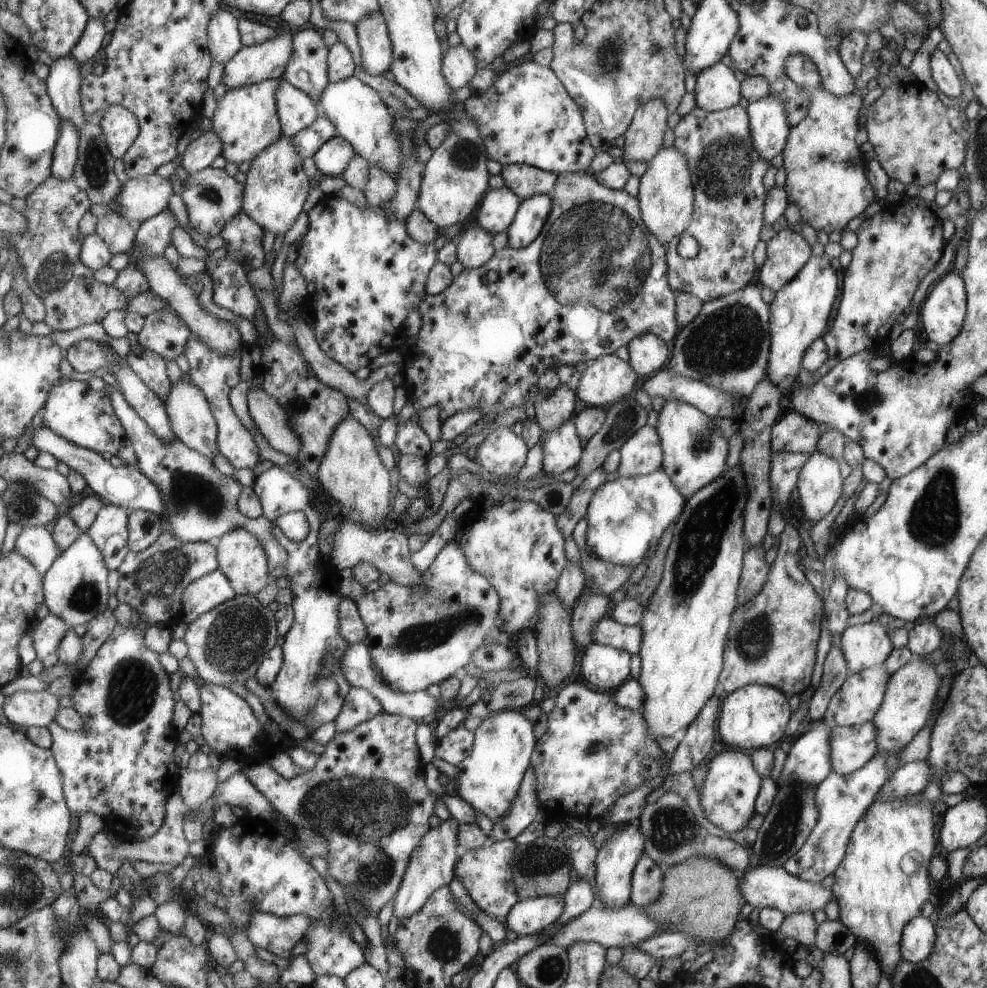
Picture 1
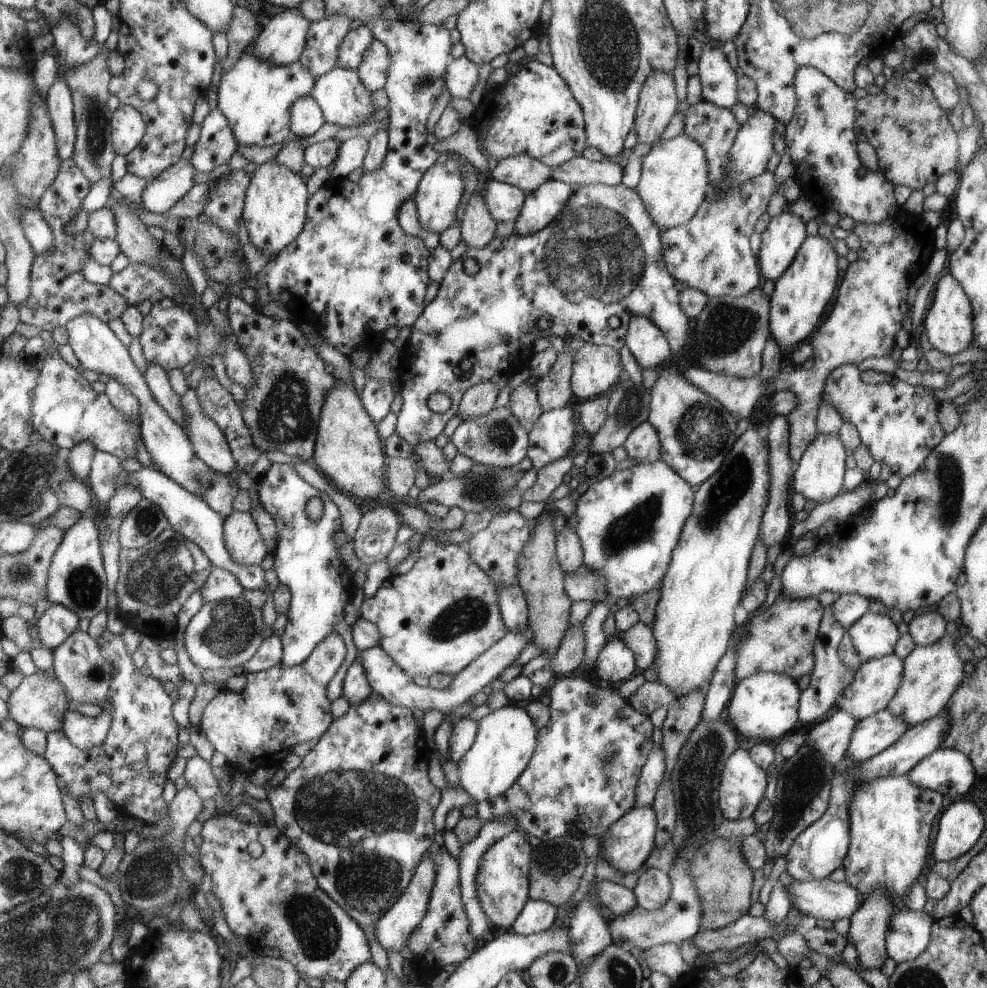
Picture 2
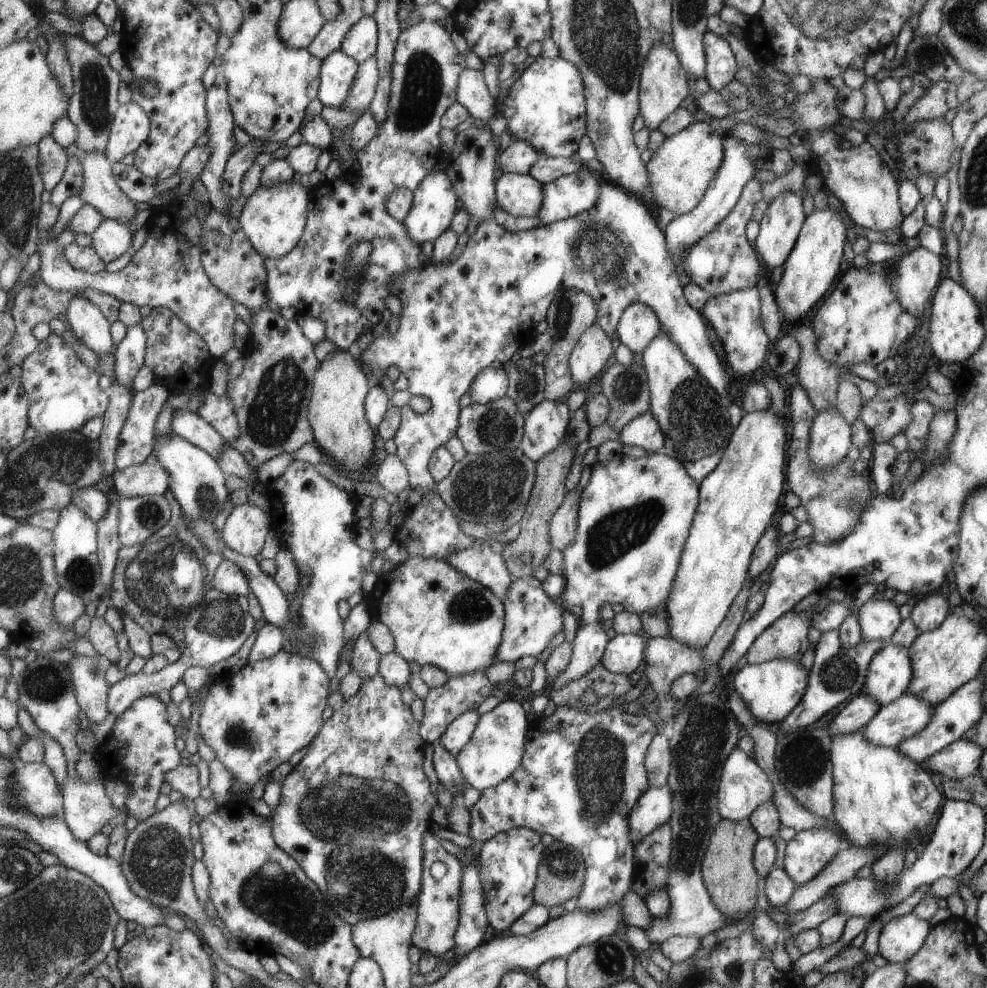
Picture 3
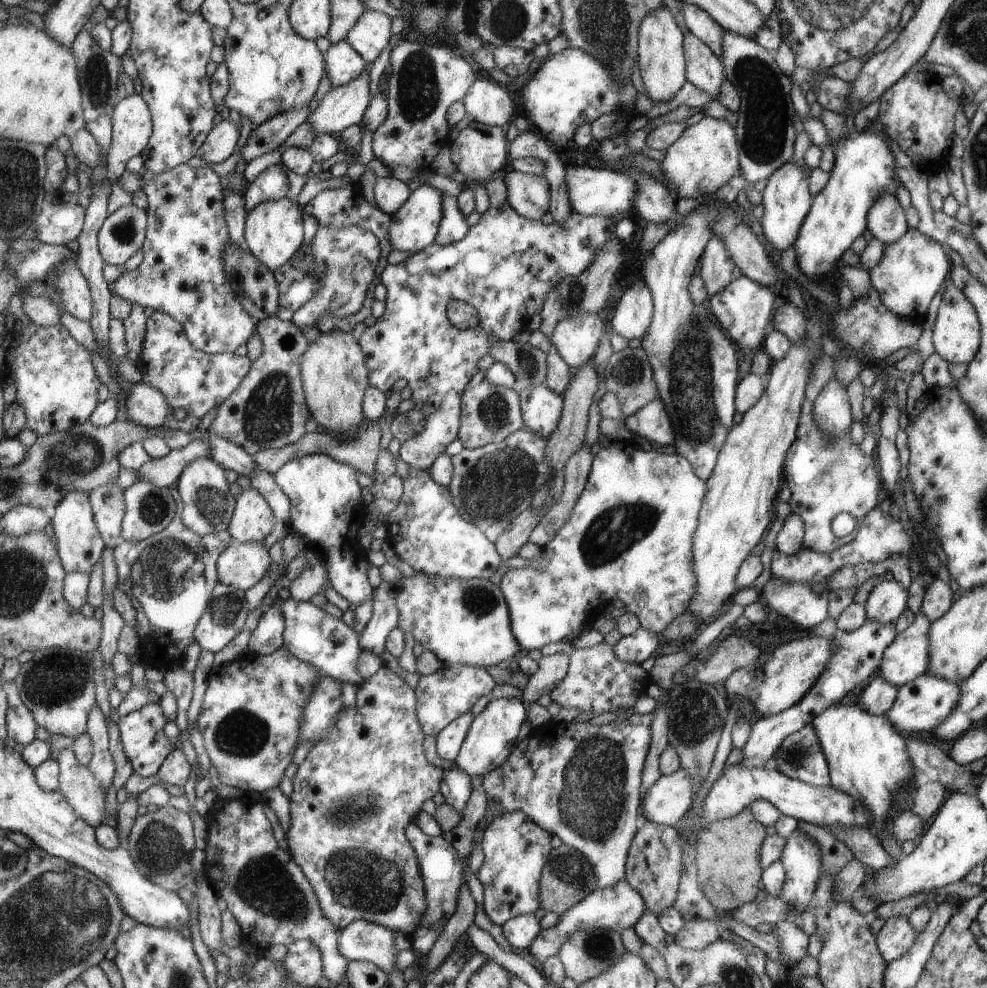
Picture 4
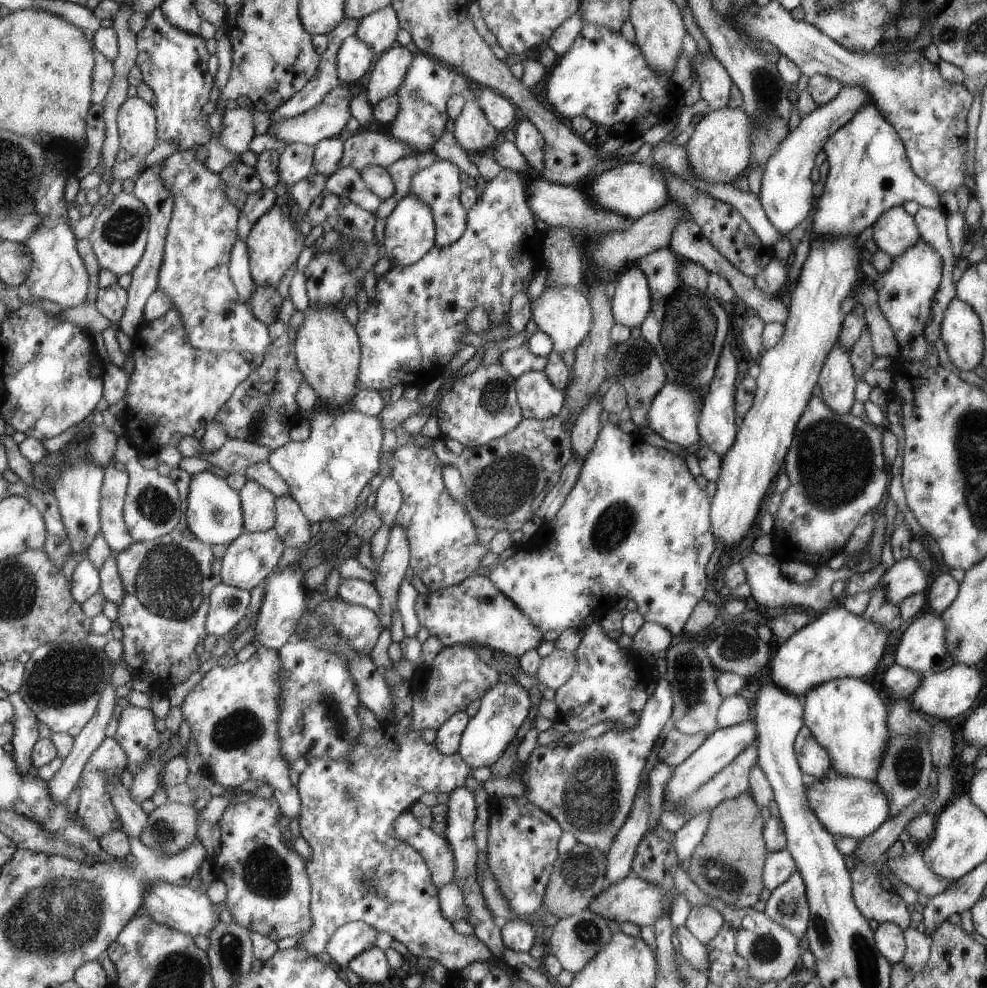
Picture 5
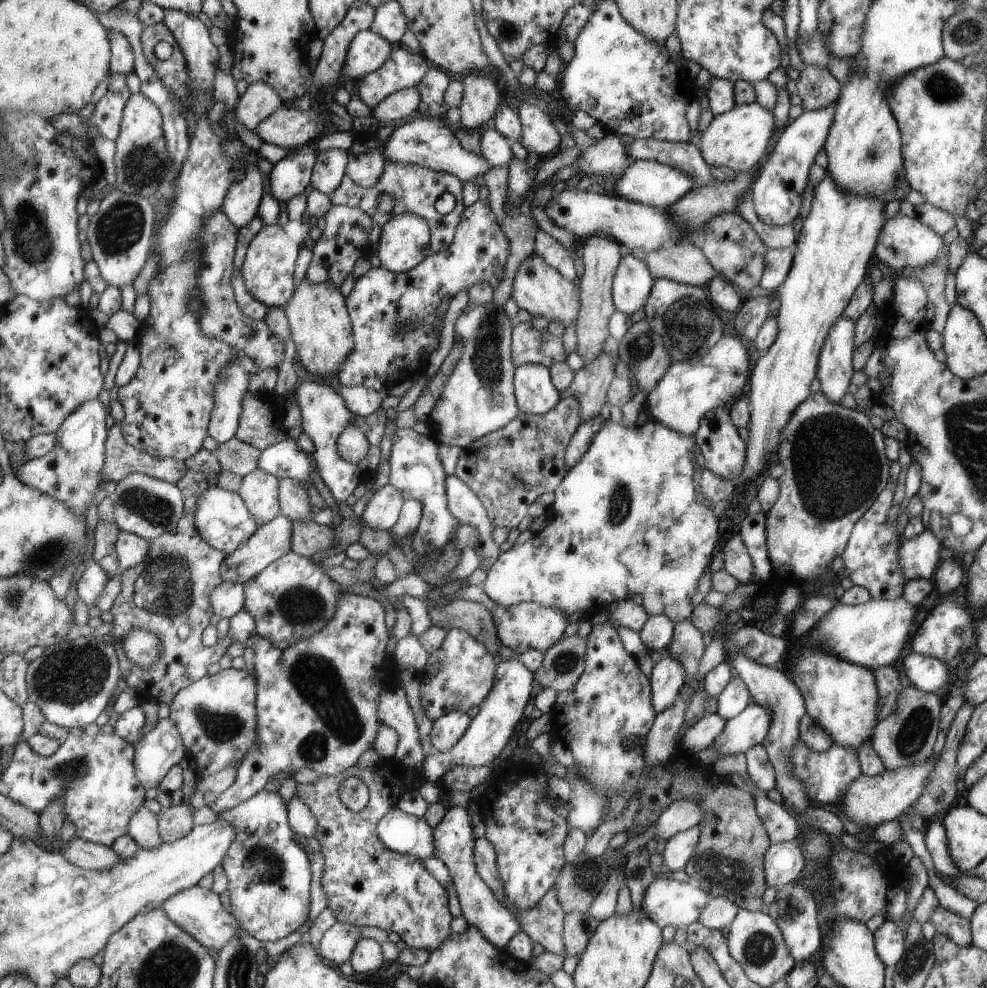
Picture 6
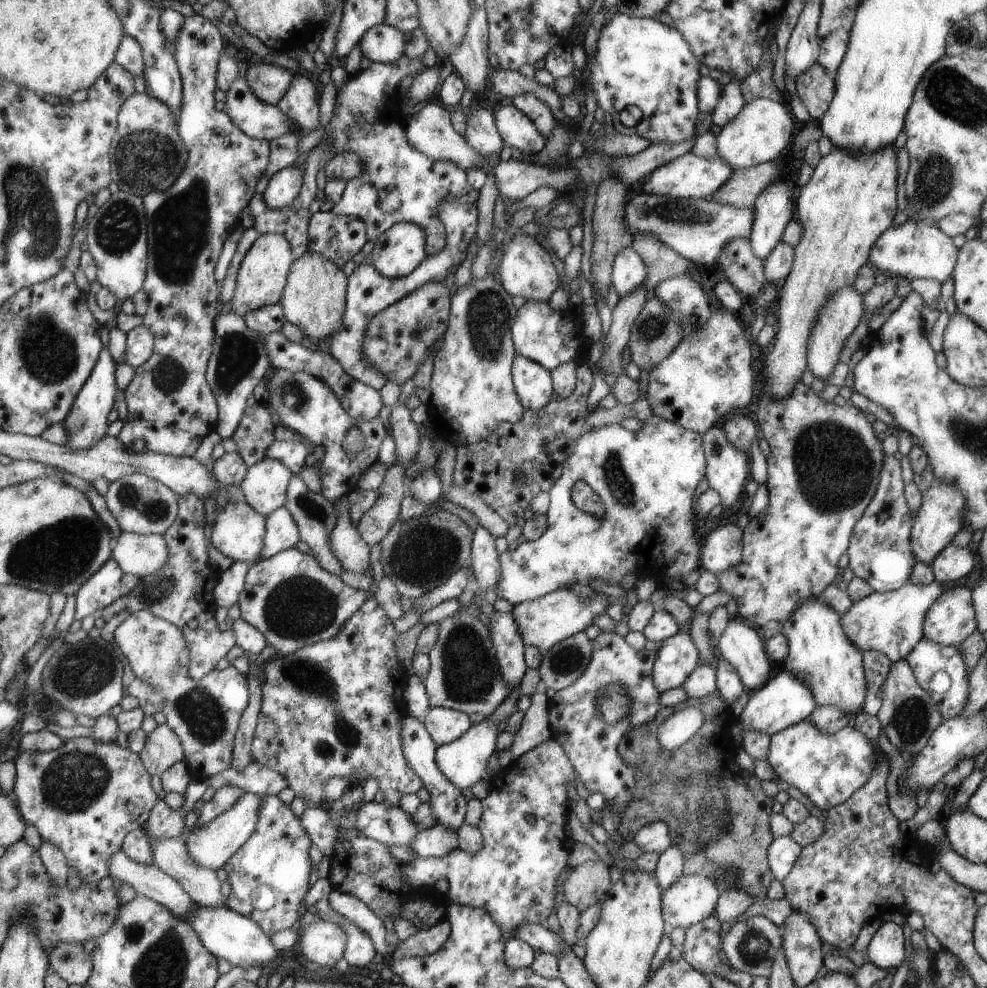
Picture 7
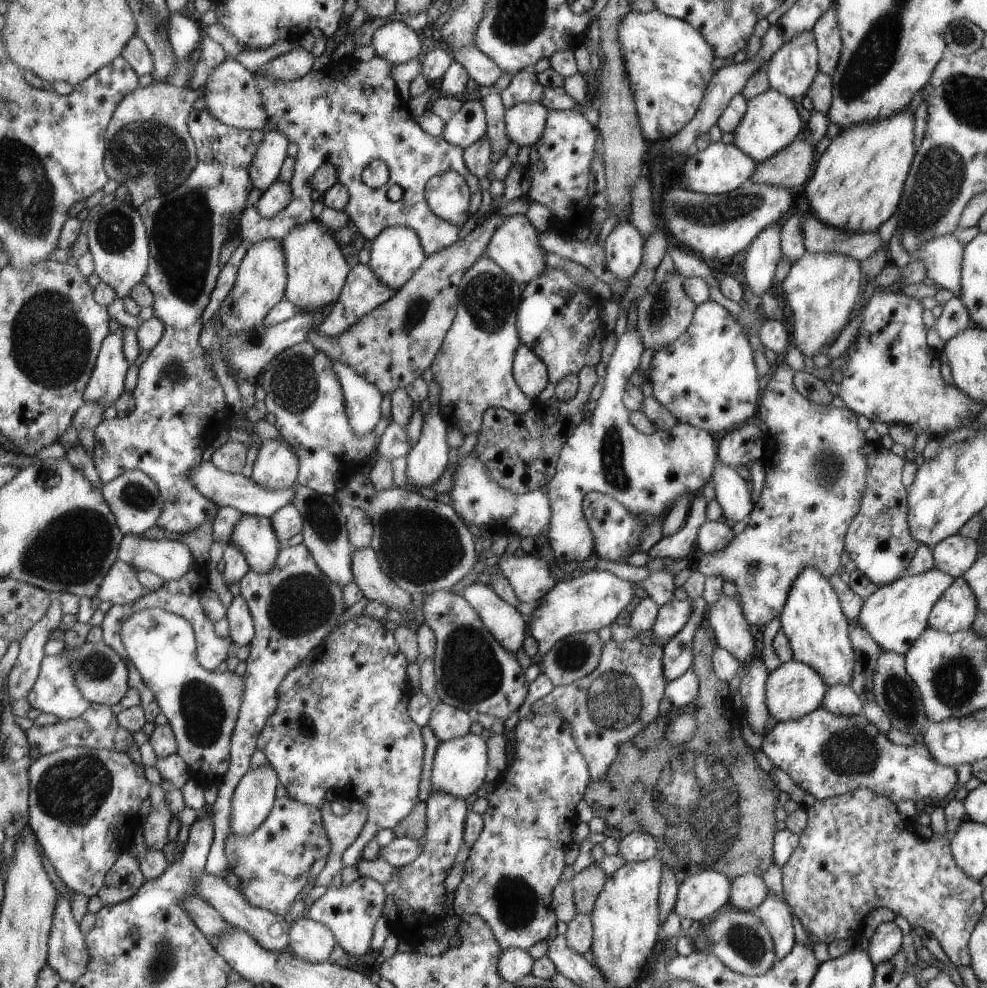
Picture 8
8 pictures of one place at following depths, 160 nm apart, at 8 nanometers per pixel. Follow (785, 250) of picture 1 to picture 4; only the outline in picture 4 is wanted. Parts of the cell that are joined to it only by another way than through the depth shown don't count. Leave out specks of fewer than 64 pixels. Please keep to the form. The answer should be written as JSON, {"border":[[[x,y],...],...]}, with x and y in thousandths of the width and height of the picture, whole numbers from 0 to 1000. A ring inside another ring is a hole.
{"border":[[[799,160],[793,164],[789,170],[785,170],[782,176],[776,181],[775,190],[772,193],[771,206],[773,207],[773,219],[770,221],[774,242],[792,256],[809,242],[814,223],[822,211],[822,196],[818,190],[818,180],[814,174],[807,170],[807,165]]]}

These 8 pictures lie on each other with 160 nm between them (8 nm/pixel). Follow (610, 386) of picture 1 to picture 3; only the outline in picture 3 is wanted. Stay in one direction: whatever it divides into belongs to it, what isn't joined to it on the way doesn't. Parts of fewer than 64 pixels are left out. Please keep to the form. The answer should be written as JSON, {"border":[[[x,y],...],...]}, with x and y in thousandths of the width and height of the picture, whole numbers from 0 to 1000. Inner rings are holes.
{"border":[[[596,329],[587,344],[583,346],[576,369],[583,389],[597,389],[617,366],[621,358],[619,344],[607,330]]]}

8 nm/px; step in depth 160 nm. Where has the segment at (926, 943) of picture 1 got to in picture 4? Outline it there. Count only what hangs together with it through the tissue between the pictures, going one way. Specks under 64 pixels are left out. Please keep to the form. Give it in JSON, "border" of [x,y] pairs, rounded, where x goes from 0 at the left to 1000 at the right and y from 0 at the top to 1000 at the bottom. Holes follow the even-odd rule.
{"border":[[[919,928],[899,929],[888,946],[890,964],[898,975],[904,974],[919,965],[927,949]]]}

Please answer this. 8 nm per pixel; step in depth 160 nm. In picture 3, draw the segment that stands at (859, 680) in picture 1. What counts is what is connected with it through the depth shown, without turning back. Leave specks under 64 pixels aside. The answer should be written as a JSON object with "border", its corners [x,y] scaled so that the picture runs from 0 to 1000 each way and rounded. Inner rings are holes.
{"border":[[[901,650],[881,668],[871,702],[880,704],[891,716],[901,713],[918,698],[925,684],[921,654]]]}

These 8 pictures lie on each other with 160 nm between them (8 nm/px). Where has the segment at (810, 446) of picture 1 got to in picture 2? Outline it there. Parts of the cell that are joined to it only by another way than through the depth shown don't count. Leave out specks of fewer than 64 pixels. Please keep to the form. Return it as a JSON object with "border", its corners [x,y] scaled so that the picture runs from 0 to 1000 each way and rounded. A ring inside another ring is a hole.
{"border":[[[909,211],[905,218],[892,223],[892,226],[866,226],[862,234],[869,239],[871,248],[867,253],[868,261],[860,266],[857,270],[854,283],[850,286],[849,299],[846,300],[846,306],[840,313],[838,320],[835,321],[833,328],[826,335],[822,342],[822,352],[825,354],[823,361],[823,370],[819,374],[811,372],[802,376],[789,376],[784,384],[775,387],[769,383],[769,380],[762,382],[744,382],[739,380],[721,378],[712,373],[697,371],[694,374],[688,372],[692,383],[701,390],[709,394],[710,397],[720,400],[728,406],[741,419],[745,426],[749,426],[758,422],[766,408],[767,404],[772,400],[783,399],[788,396],[802,397],[809,405],[809,411],[796,421],[798,427],[798,461],[802,466],[802,476],[809,470],[809,466],[813,464],[813,457],[817,455],[821,447],[827,442],[829,408],[833,399],[833,393],[836,391],[838,381],[846,371],[856,367],[864,367],[869,369],[878,361],[903,360],[905,356],[905,340],[913,330],[913,324],[917,326],[917,318],[919,316],[920,300],[919,291],[923,281],[929,281],[931,275],[935,275],[935,269],[939,267],[939,261],[945,253],[945,239],[941,235],[945,235],[934,223],[931,217],[918,216],[913,211]]]}

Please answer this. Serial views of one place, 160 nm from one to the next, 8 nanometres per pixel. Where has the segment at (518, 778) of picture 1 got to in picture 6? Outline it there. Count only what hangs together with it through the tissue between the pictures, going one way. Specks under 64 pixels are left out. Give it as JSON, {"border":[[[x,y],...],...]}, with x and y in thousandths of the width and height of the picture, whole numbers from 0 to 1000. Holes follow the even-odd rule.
{"border":[[[518,666],[512,670],[506,667],[501,676],[501,692],[492,706],[484,713],[484,721],[476,728],[471,743],[455,760],[450,762],[439,760],[437,764],[429,768],[426,777],[428,788],[443,794],[446,785],[458,775],[488,776],[495,774],[497,769],[502,769],[504,763],[514,753],[516,745],[520,743],[522,733],[526,731],[526,727],[530,723],[530,717],[536,709],[536,702],[539,702],[538,690],[540,690],[540,685],[538,680],[530,674],[529,669]]]}

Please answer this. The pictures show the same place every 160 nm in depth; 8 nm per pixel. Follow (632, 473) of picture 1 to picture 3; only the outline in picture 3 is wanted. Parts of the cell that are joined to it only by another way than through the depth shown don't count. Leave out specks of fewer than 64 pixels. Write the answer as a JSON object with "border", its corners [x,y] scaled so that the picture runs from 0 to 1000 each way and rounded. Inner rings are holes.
{"border":[[[658,415],[643,421],[631,431],[626,439],[626,446],[630,450],[648,452],[661,459],[669,457],[675,447],[667,426]]]}

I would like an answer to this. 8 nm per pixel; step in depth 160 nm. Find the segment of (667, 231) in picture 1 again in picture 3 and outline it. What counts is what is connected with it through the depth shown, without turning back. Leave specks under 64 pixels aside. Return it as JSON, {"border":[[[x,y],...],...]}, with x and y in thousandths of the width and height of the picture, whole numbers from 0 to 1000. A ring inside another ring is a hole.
{"border":[[[708,122],[697,126],[688,134],[674,139],[672,146],[655,165],[656,176],[660,184],[660,192],[664,194],[665,213],[674,211],[683,219],[694,217],[711,202],[716,187],[728,172],[728,166],[733,162],[733,136],[720,131],[715,123]]]}

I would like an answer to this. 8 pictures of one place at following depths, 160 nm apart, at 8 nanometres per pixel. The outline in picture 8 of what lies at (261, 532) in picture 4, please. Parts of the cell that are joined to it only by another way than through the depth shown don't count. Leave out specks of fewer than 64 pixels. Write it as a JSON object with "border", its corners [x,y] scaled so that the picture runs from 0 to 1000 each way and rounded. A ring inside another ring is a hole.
{"border":[[[287,441],[271,445],[262,456],[254,485],[276,497],[286,497],[301,491],[304,466],[295,457],[294,447],[285,447]]]}

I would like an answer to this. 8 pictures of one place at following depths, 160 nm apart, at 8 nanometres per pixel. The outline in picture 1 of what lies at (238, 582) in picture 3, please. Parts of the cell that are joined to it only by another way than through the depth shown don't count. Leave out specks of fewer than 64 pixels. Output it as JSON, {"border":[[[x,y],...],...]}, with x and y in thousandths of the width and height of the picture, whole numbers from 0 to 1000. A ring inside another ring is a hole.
{"border":[[[223,576],[195,589],[186,599],[183,630],[187,633],[200,628],[232,606],[240,603],[233,585]]]}

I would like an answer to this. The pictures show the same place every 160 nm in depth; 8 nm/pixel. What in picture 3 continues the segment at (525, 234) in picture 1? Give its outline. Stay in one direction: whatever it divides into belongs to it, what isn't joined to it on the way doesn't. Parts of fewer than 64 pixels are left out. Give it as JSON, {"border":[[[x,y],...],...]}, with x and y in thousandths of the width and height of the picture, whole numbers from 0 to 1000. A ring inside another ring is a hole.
{"border":[[[585,172],[579,176],[549,188],[549,201],[544,215],[548,227],[585,219],[603,211],[607,196],[607,186],[611,177],[596,172]]]}

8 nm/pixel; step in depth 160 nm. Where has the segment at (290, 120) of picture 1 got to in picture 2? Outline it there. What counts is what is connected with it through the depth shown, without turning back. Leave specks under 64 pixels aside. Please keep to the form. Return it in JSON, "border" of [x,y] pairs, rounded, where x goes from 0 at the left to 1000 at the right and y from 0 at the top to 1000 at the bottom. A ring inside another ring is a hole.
{"border":[[[309,96],[299,101],[294,111],[294,120],[296,138],[305,140],[317,138],[330,123],[326,107],[317,96]]]}

